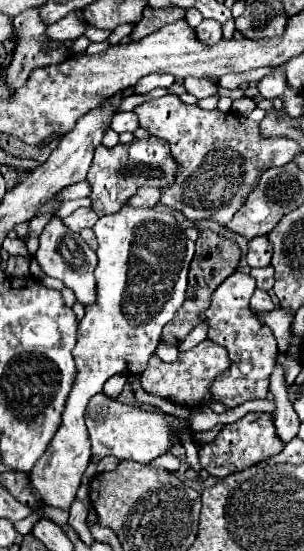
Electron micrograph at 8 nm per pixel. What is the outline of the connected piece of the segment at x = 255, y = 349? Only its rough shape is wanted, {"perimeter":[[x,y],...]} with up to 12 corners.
{"perimeter":[[233,272],[211,296],[207,338],[231,366],[211,396],[265,398],[277,364],[269,326],[249,308],[255,282]]}

